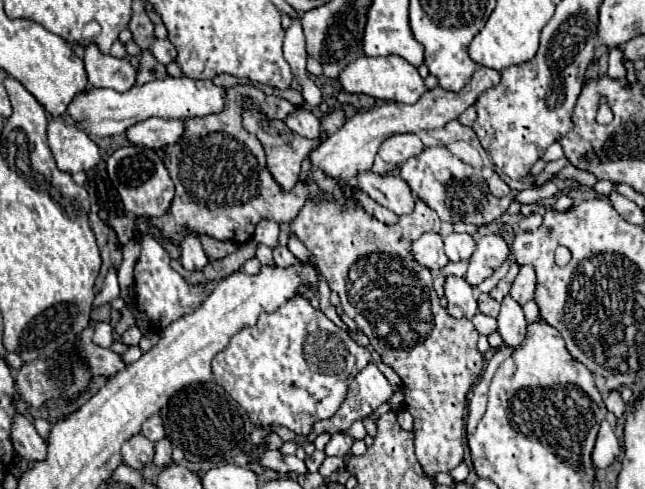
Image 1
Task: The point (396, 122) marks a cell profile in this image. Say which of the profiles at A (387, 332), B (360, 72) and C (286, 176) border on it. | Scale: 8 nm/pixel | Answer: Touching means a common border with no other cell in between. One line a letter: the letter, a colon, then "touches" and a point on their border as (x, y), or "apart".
A: touches (327, 174)
B: touches (405, 102)
C: touches (316, 147)

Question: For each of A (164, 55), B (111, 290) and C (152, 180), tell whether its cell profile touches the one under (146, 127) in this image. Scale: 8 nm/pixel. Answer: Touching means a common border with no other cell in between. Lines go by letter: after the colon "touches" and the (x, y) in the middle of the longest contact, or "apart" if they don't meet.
A: apart
B: apart
C: touches (145, 146)

